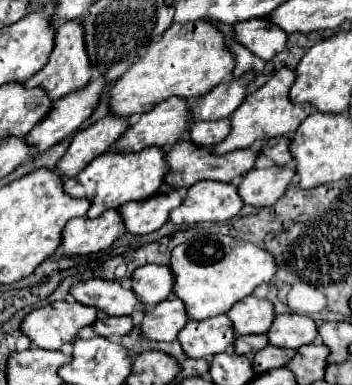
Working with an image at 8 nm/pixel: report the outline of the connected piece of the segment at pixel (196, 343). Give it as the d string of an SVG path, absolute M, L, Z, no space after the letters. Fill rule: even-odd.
M216 316L216 320L190 320L178 340L190 358L204 358L226 352L234 344L236 332L228 316Z

